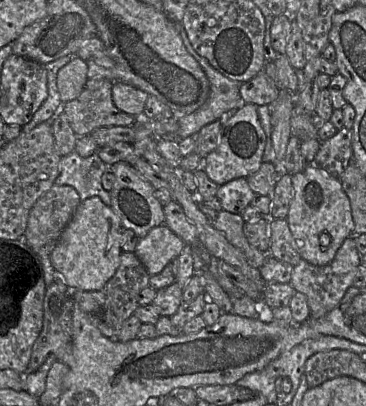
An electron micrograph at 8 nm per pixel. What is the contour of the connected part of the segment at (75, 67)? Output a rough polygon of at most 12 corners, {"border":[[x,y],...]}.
{"border":[[76,58],[57,75],[63,104],[88,81],[88,64]]}

